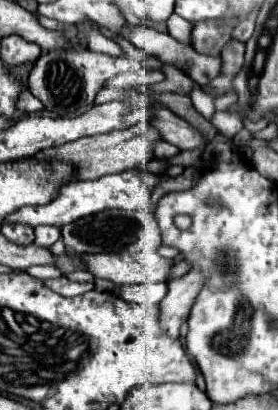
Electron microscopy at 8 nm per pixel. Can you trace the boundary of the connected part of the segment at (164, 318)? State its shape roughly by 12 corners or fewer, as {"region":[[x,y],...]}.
{"region":[[198,270],[170,284],[158,324],[176,340],[204,284]]}

